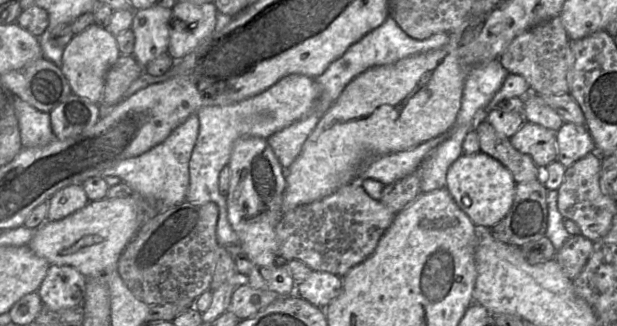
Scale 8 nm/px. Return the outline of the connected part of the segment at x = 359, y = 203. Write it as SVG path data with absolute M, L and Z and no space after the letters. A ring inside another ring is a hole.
M359 181L350 183L335 193L320 200L300 205L287 213L276 227L278 256L284 261L299 260L312 271L328 272L343 277L351 268L367 259L391 225L392 213L379 200L372 199L361 187Z

